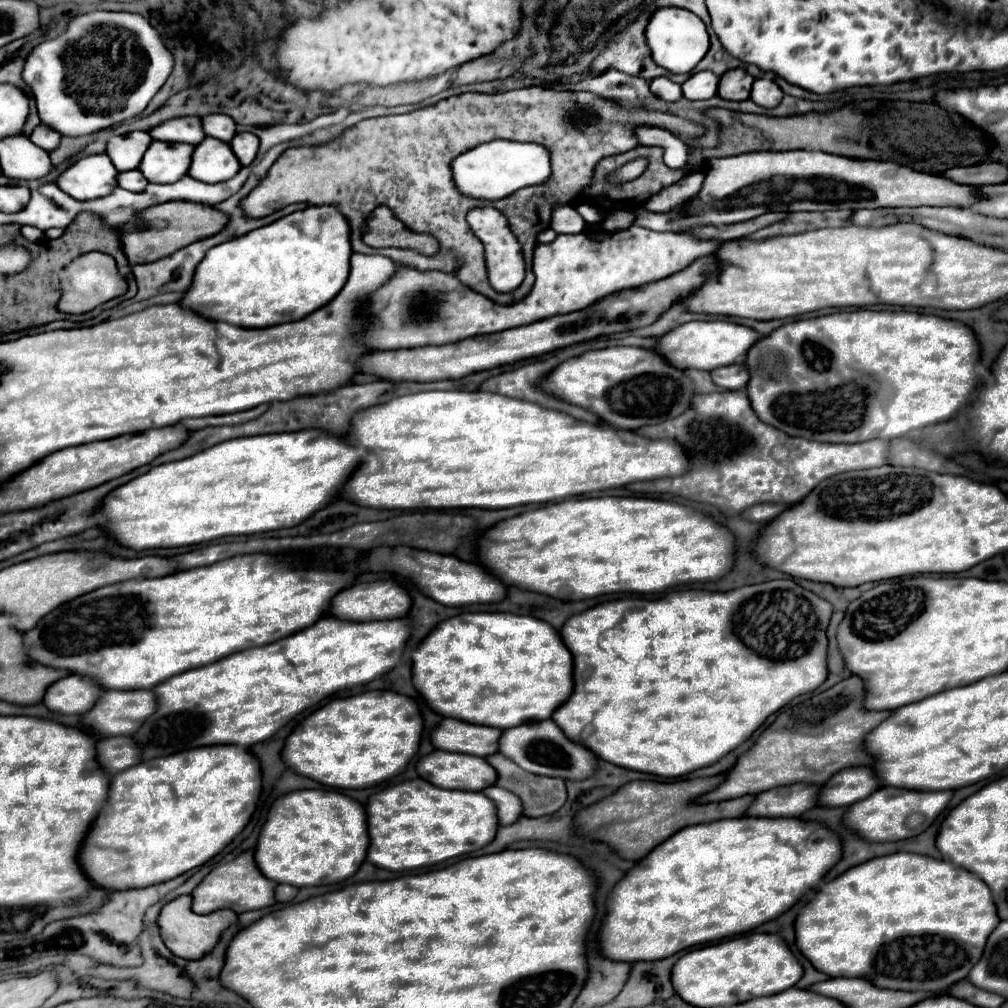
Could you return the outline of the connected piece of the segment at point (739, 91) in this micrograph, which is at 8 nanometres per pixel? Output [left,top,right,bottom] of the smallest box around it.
[719,68,753,100]

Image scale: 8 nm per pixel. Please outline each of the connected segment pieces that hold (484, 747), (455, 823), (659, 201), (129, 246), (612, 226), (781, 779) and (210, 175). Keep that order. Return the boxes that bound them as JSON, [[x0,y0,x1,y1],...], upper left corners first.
[[431,718,501,758],[365,778,495,872],[645,170,705,212],[123,200,229,264],[603,210,633,232],[697,676,891,802],[189,138,241,184]]

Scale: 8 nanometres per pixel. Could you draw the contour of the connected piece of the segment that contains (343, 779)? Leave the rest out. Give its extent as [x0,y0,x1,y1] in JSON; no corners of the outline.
[281,690,423,790]

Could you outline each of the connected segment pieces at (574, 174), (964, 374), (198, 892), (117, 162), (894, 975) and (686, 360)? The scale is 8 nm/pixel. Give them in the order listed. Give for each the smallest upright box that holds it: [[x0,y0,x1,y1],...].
[[241,86,705,304],[747,310,979,442],[191,850,275,914],[105,132,151,172],[795,852,999,992],[653,320,759,370]]

